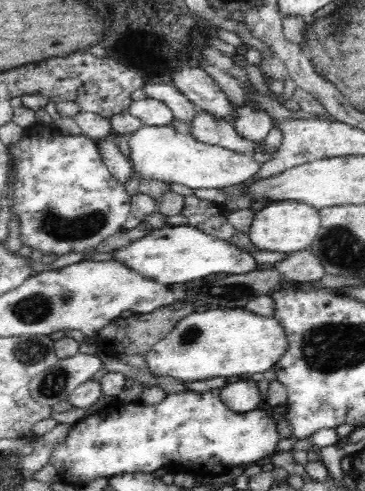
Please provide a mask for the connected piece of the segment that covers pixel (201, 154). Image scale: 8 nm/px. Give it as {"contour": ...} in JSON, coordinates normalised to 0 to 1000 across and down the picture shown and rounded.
{"contour":[[[392,253],[384,265],[373,265],[345,279],[359,308],[351,326],[359,324],[364,336],[356,336],[362,354],[342,375],[342,385],[359,401],[381,393],[381,371],[403,363],[449,369],[455,375],[471,371],[504,375],[504,379],[529,385],[619,383],[619,379],[638,381],[647,375],[663,375],[663,371],[674,371],[712,350],[715,336],[690,320],[690,314],[655,312],[652,308],[625,305],[619,299],[542,289],[521,273],[482,267],[471,253],[460,257],[400,257]]]}

